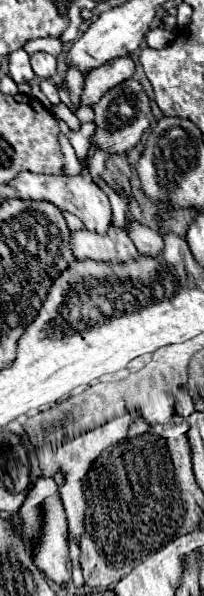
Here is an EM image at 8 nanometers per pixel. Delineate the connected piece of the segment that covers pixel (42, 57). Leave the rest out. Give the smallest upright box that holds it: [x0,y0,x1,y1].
[30,52,56,78]

